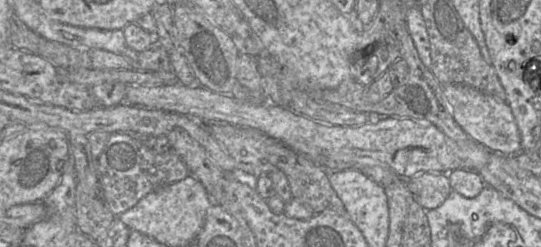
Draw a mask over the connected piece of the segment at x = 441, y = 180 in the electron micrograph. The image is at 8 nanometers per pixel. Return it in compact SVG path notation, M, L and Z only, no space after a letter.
M426 172L406 180L418 204L425 210L440 206L452 191L448 174Z

